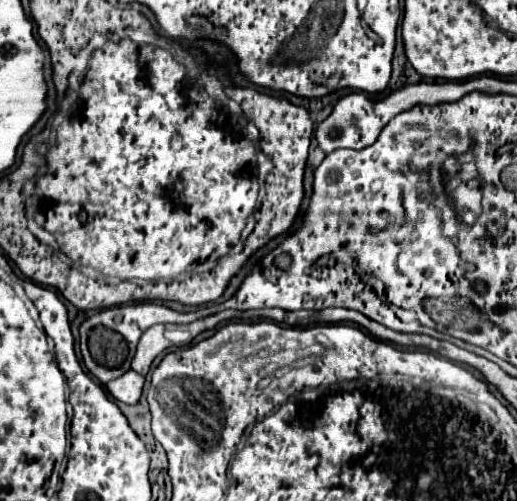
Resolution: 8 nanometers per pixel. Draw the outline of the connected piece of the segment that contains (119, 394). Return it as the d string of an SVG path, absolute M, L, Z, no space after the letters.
M126 371L126 375L122 375L120 379L114 379L106 385L106 389L110 391L110 395L116 401L128 403L128 405L136 405L142 397L142 389L144 389L144 377L136 371Z

